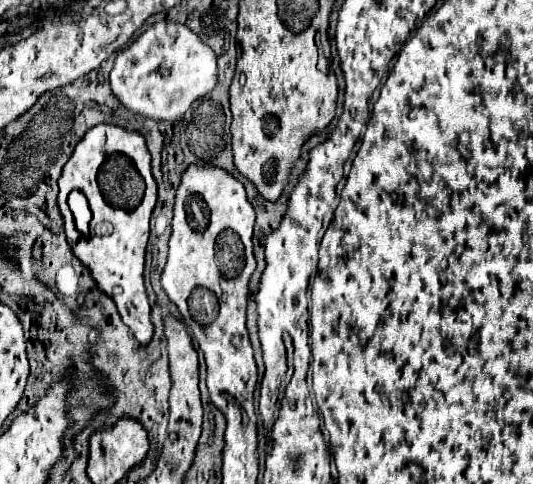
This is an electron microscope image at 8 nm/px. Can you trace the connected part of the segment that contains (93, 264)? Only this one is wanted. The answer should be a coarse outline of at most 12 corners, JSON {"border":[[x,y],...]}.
{"border":[[85,132],[57,200],[85,192],[91,236],[73,254],[139,344],[153,336],[143,284],[157,184],[143,134]]}

